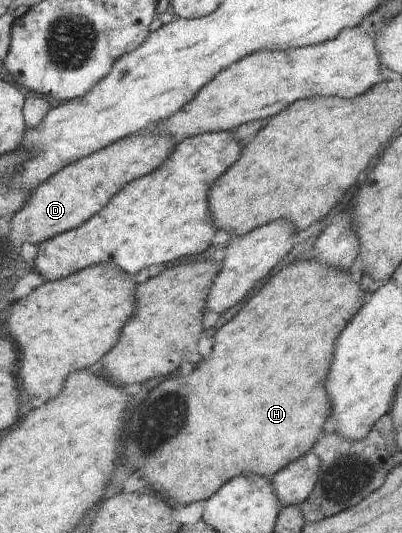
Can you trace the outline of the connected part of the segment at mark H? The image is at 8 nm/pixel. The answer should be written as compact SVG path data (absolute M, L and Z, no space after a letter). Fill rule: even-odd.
M314 259L307 262L293 261L277 271L275 275L271 275L255 295L249 296L249 300L239 313L215 331L213 337L217 343L215 343L213 355L207 359L207 363L203 363L201 367L197 367L189 375L179 375L179 377L171 377L171 379L163 381L159 387L155 387L149 393L149 397L143 403L133 407L129 421L125 423L125 429L123 429L123 437L121 437L125 465L129 469L141 473L143 479L147 479L151 487L157 488L157 485L163 487L163 491L155 489L153 492L157 495L161 493L159 496L175 507L177 504L191 505L196 501L207 501L215 496L219 489L223 488L223 485L240 476L260 476L263 478L274 476L276 472L286 468L295 459L310 452L316 437L322 435L322 425L330 416L330 398L327 398L327 393L323 391L323 379L325 379L325 373L329 371L327 365L331 359L333 341L363 303L360 301L362 298L361 283L351 280L346 272L328 269L326 266L315 262Z

